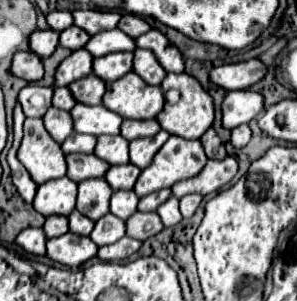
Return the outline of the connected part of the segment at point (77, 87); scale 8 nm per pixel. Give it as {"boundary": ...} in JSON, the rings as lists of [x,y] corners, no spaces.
{"boundary":[[[90,74],[78,82],[72,82],[68,86],[68,90],[76,102],[86,104],[86,106],[96,106],[102,102],[102,96],[106,92],[106,84],[102,80],[98,80],[98,76]]]}

